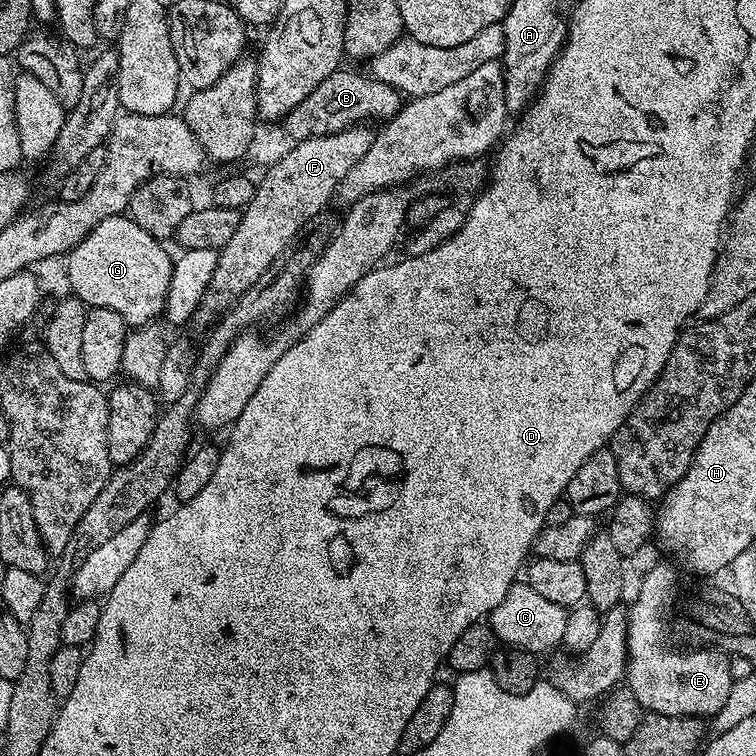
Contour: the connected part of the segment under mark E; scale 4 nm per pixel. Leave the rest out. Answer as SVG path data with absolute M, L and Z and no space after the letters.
M656 564L640 580L640 589L636 592L636 601L628 613L628 670L626 687L638 698L645 713L657 712L667 716L698 716L711 718L718 714L722 706L726 706L733 684L730 678L730 659L723 651L709 650L707 647L675 652L668 645L668 628L664 619L672 612L672 603L676 596L672 591L676 588L676 572L668 564Z

